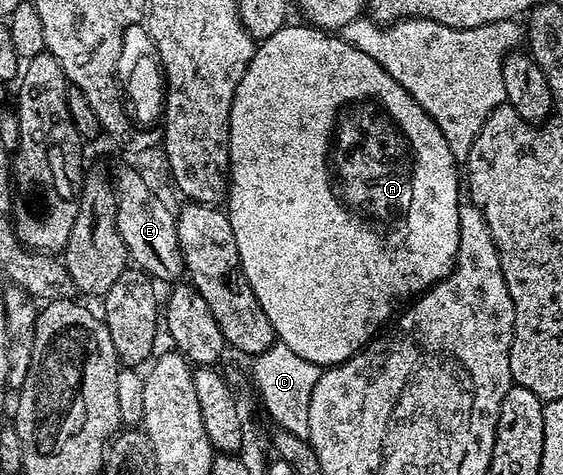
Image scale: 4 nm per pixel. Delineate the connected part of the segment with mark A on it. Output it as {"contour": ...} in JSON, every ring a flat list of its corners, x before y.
{"contour":[[288,24,277,32,273,32,273,36,262,39,255,47,255,55,251,57,251,63,245,76,241,76,241,84,237,84,237,92,233,96,233,108,231,109,231,173,225,209,227,219,233,224,233,236,237,236,237,252,241,256,241,268,249,280,249,288,253,288,253,296,257,296,261,308,265,308,265,316,269,316,269,324,273,324,276,339,284,342,289,348,293,348,293,352,297,352,297,356,317,364,320,368,326,368,335,366,338,362,344,362,347,358,352,358,357,351,362,350,372,338,384,329,383,321,391,313,393,313,392,315,396,313,395,305,398,302,404,301,403,303,406,303,412,296,418,296,424,290,430,290,441,279,447,278,451,274,451,269,455,267,455,257,459,247,461,166,456,162,449,144,445,141,445,136,441,136,441,128,437,128,437,124,431,119,429,112,425,112,425,108,421,108,421,104,417,104,417,100,413,100,413,96,409,96,409,92,405,92,405,88,401,88,401,84,397,84,397,80,393,80,393,76,389,76,389,72,385,72,385,68,381,68,381,64,377,64,377,60,373,60,373,56,365,56,365,52,350,46,342,36,332,36,310,24,302,25]]}

